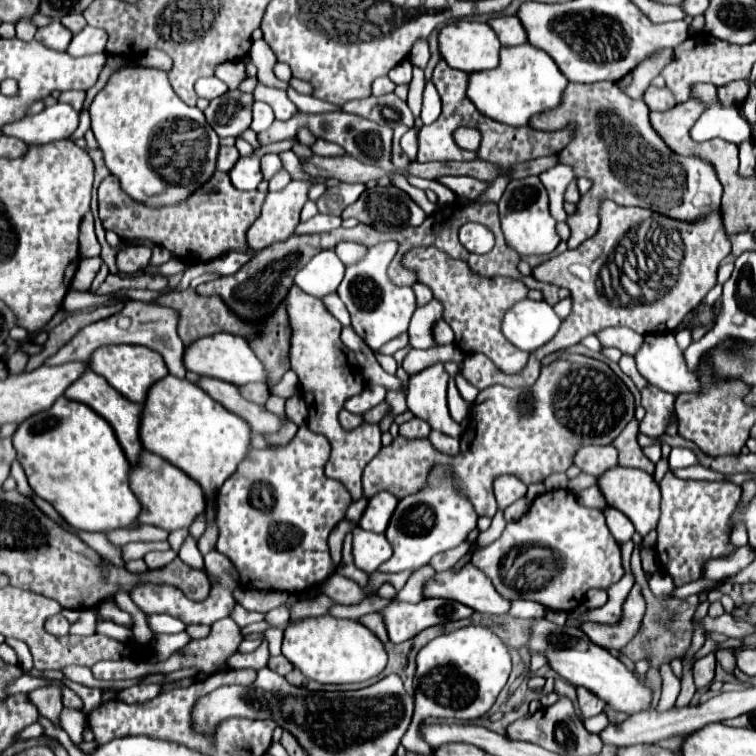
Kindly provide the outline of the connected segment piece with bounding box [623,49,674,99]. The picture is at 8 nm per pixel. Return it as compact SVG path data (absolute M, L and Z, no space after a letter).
M662 49L654 53L643 65L639 65L633 71L633 79L629 83L629 87L625 87L623 91L631 97L631 99L641 99L645 89L649 87L649 83L660 75L662 69L673 59L672 49Z

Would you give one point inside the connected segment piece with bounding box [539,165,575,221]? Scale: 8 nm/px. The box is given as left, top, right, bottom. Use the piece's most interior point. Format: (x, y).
(555, 180)

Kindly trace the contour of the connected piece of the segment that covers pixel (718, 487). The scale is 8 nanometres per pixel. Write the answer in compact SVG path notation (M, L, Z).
M671 471L665 473L661 487L661 517L657 523L659 565L671 575L675 585L685 585L703 577L709 559L729 557L737 551L731 543L731 515L739 503L741 487L715 481L685 481Z

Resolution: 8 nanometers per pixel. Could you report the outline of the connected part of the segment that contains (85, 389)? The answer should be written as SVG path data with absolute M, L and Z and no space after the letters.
M87 369L79 381L71 383L71 387L67 387L65 391L65 397L71 399L71 401L79 401L79 403L85 403L87 407L91 407L95 413L99 413L105 421L109 421L109 425L113 427L129 463L135 463L139 453L141 453L141 441L139 441L139 415L141 415L141 405L137 403L131 403L129 399L123 399L115 389L109 387L109 383L101 377L101 375L95 375L91 369Z

